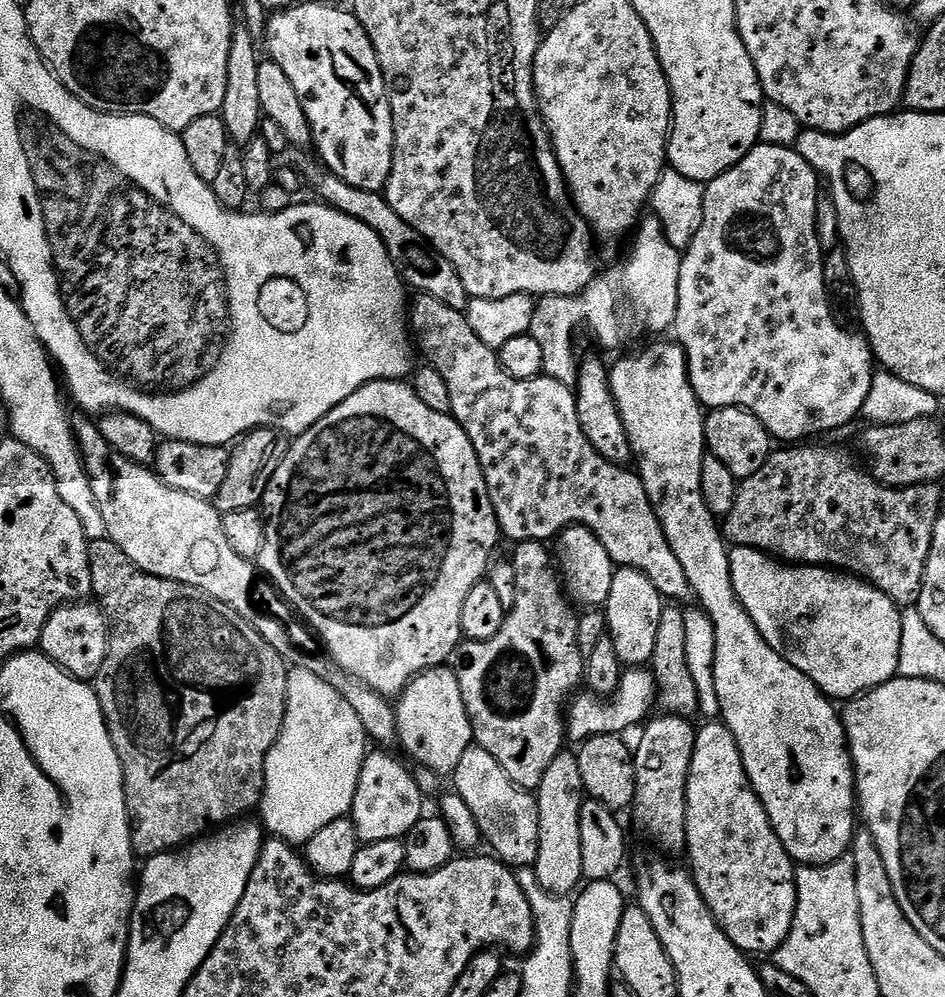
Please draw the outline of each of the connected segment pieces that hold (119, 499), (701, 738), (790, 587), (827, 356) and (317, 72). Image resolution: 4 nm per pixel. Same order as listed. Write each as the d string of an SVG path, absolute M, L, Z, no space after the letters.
M84 419L88 420L72 420L72 432L76 436L76 445L80 447L80 457L84 459L84 469L91 480L94 496L102 510L102 518L106 521L107 539L112 540L118 550L122 550L122 554L126 554L126 558L130 558L130 562L134 562L134 566L146 574L194 586L218 598L218 602L226 602L226 606L230 606L230 610L238 615L251 617L252 583L256 580L257 569L253 561L242 558L242 554L234 554L230 541L226 539L224 517L216 509L215 503L182 490L174 490L162 482L162 478L151 467L136 464L130 458L118 454L118 450L114 450L110 442L102 438L99 423L95 419Z
M708 722L696 733L694 754L686 786L686 857L692 865L692 880L698 886L706 906L728 935L730 942L745 954L775 953L790 934L796 913L796 869L791 856L772 829L770 818L748 782L742 766L742 754L734 734L722 722Z
M733 547L728 561L736 596L746 614L750 614L754 626L758 626L762 638L766 638L768 645L782 654L790 666L802 670L806 678L813 680L825 696L836 702L847 702L888 680L897 679L898 658L902 650L901 609L873 584L844 570L781 562L757 548Z
M760 142L749 150L746 158L742 158L730 170L726 170L718 178L707 181L704 190L704 217L702 226L698 226L698 234L694 234L694 242L683 249L678 274L678 314L674 325L675 339L684 349L688 359L688 380L701 405L705 409L744 408L766 426L766 430L776 442L804 442L807 436L815 432L832 432L835 428L844 428L855 416L864 411L866 394L870 394L872 379L876 377L878 365L873 357L872 348L868 345L867 336L851 327L840 324L828 305L826 282L824 281L825 249L818 242L816 229L816 207L822 195L822 180L816 172L796 153L795 147L783 148L770 146Z
M298 2L292 8L273 12L267 17L264 40L268 44L267 55L282 66L286 78L290 78L298 93L298 102L302 102L306 122L312 131L312 144L320 151L323 167L358 190L383 193L392 169L394 122L378 54L374 54L374 46L358 18L351 11L343 12L328 4Z

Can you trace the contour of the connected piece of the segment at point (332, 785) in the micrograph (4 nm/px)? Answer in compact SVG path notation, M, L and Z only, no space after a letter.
M293 667L288 673L284 725L266 758L264 798L258 809L263 827L277 840L285 840L293 846L303 846L310 842L310 838L314 838L314 834L318 834L318 830L322 830L322 826L330 826L330 822L345 819L352 811L368 746L370 739L361 719L338 690L310 670Z

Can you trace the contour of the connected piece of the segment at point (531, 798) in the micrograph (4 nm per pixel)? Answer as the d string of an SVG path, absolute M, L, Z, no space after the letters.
M475 742L468 747L466 754L462 754L450 780L455 795L470 806L470 814L474 814L474 822L478 822L483 843L489 844L493 848L491 851L513 870L533 867L538 858L536 796L529 789L516 785L510 774L502 770L498 758Z

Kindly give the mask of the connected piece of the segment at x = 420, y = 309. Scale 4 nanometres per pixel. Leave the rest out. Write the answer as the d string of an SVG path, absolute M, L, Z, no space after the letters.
M417 295L415 299L416 301L413 304L411 301L410 304L410 332L414 337L415 347L418 349L419 355L421 352L428 359L425 360L427 367L438 370L438 374L442 374L442 379L445 380L447 388L450 389L450 406L452 407L450 414L459 422L462 430L466 430L466 438L470 438L470 442L474 446L474 454L478 454L478 462L482 466L482 474L486 478L486 490L490 490L490 502L494 506L494 514L500 523L501 533L507 539L509 536L512 542L522 540L548 542L551 541L551 536L552 539L559 537L560 533L566 528L573 526L588 528L598 538L598 542L602 542L602 546L606 546L606 554L610 554L613 565L621 568L633 568L642 574L646 574L646 578L650 578L650 582L654 582L654 586L660 591L660 595L669 601L691 601L693 599L692 587L686 578L686 570L682 570L682 562L678 562L678 554L674 554L674 550L658 522L654 506L646 494L646 486L635 471L618 464L611 464L609 460L602 458L602 454L598 454L598 450L594 450L594 446L590 446L586 434L582 434L582 426L578 426L575 391L569 385L543 374L535 376L532 380L519 380L510 374L506 374L506 370L500 365L497 349L486 346L486 342L482 342L482 338L478 338L478 334L474 334L474 330L464 312L459 312L442 302L438 302L438 298Z

